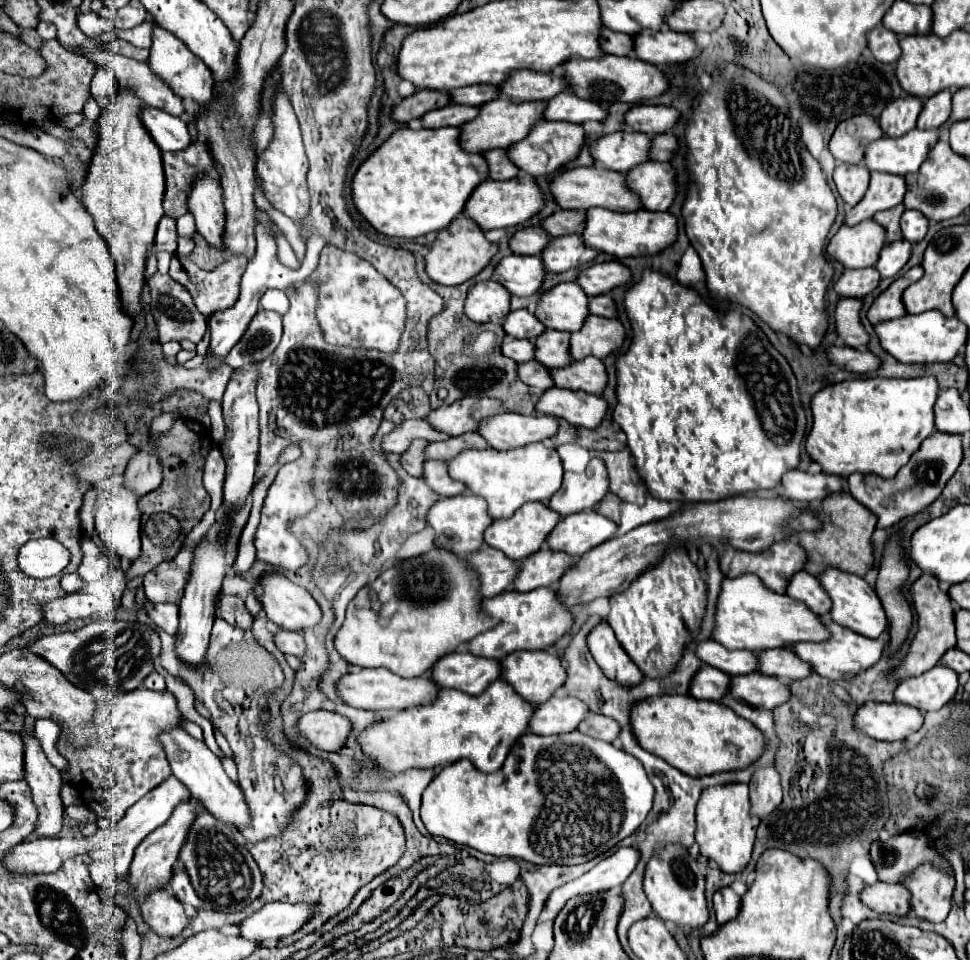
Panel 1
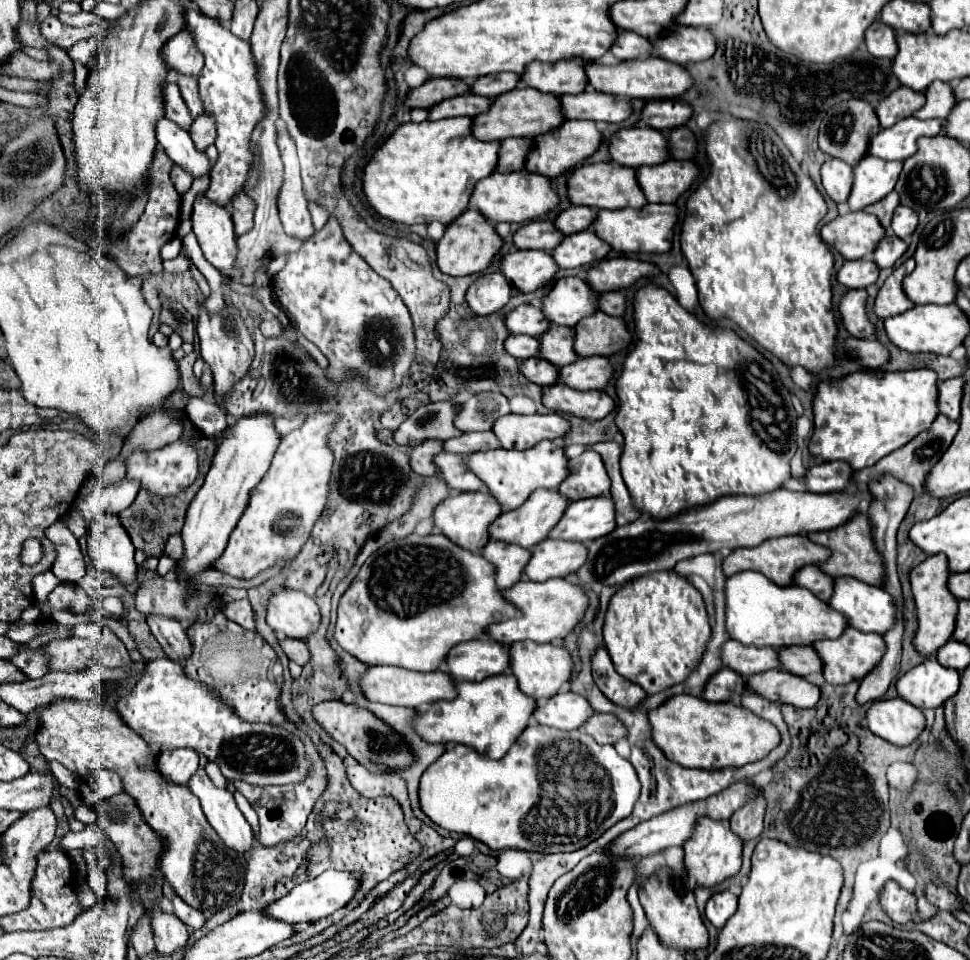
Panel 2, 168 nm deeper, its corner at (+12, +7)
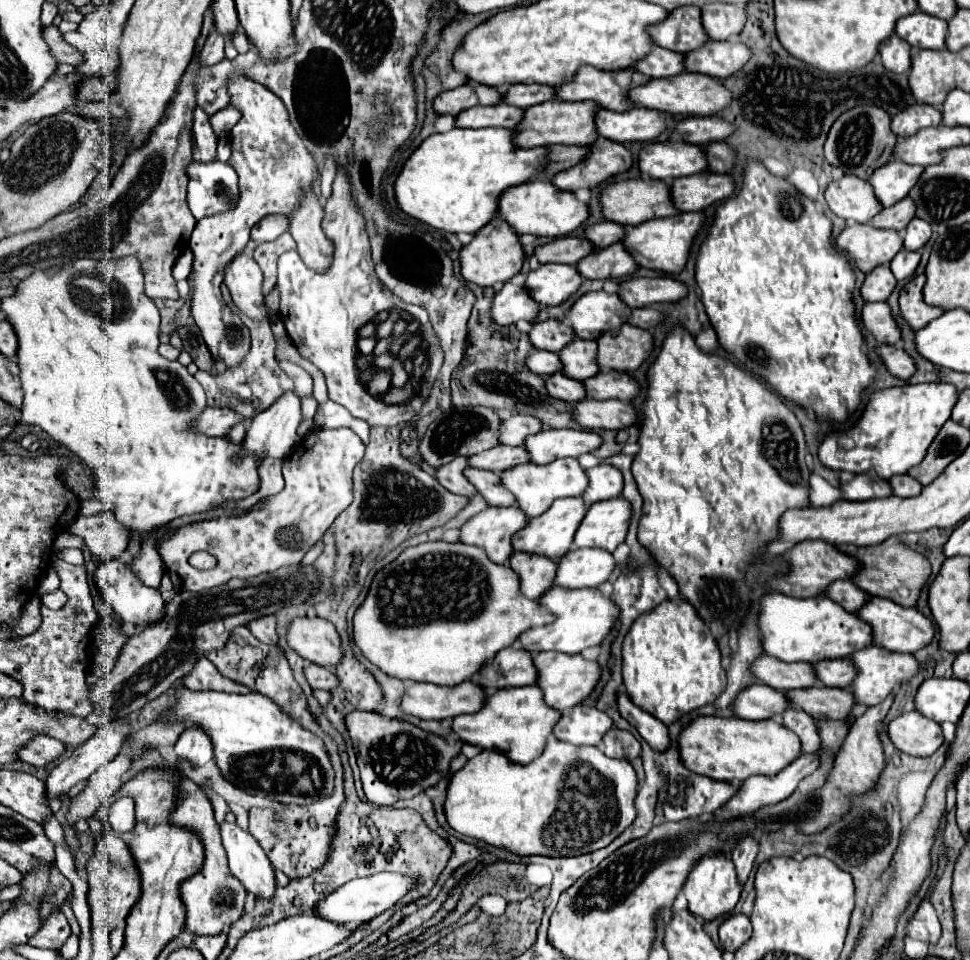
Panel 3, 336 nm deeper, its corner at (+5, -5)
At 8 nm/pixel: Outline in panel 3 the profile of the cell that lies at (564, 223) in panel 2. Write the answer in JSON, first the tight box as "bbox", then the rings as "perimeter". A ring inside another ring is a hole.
{"bbox":[585,221,623,249],"perimeter":[[[601,221],[601,223],[595,223],[595,225],[589,225],[585,229],[585,237],[587,241],[591,241],[597,249],[603,249],[603,247],[609,247],[613,243],[619,243],[623,239],[623,227],[619,223],[613,223],[613,221]]]}

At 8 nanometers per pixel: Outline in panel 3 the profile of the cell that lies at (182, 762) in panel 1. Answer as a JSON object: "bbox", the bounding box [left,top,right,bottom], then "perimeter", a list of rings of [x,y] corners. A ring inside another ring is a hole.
{"bbox":[219,821,275,897],"perimeter":[[[223,821],[219,825],[223,847],[229,857],[231,873],[245,885],[255,897],[271,897],[275,891],[275,875],[271,861],[259,847],[259,841],[241,829],[237,823]]]}

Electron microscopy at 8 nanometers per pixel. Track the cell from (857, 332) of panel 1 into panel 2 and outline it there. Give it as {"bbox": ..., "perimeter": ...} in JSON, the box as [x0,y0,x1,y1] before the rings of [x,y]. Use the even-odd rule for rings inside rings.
{"bbox":[840,289,874,339],"perimeter":[[[854,289],[848,291],[840,301],[840,315],[844,327],[850,335],[858,339],[874,339],[874,323],[870,323],[866,315],[866,299],[866,289]]]}

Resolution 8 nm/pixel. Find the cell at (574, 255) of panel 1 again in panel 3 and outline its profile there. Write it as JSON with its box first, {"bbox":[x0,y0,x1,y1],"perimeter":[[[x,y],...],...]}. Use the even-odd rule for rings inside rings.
{"bbox":[577,243,637,279],"perimeter":[[[613,243],[607,249],[595,249],[589,257],[577,263],[579,275],[585,279],[623,279],[637,269],[635,259],[627,253],[623,243]]]}

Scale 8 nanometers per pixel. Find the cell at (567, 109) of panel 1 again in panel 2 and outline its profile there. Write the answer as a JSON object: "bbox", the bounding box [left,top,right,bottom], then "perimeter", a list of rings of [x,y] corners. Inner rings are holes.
{"bbox":[562,91,632,123],"perimeter":[[[584,91],[578,95],[562,95],[562,111],[566,119],[590,119],[620,123],[632,115],[632,103],[620,101],[612,95],[598,91]]]}

